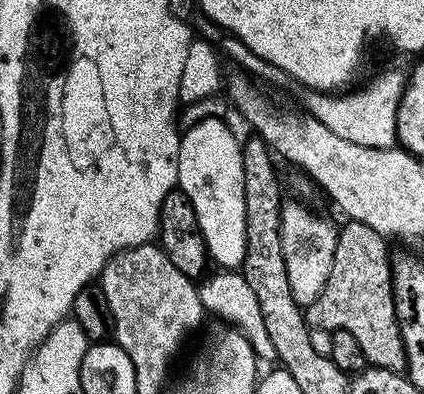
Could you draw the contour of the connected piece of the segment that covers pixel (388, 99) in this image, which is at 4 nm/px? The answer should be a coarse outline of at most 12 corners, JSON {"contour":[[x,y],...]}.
{"contour":[[236,36],[221,51],[241,70],[288,89],[338,137],[367,148],[397,144],[405,68],[356,91],[294,83]]}

